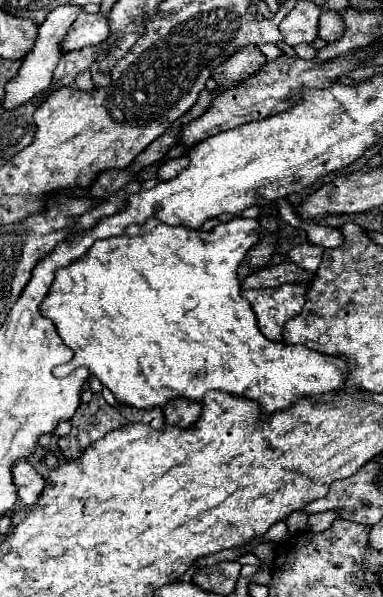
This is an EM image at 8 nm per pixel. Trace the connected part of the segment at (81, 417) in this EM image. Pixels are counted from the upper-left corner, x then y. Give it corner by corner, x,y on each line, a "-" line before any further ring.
94,395
90,403
82,403
76,411
76,415
72,417
72,431
66,435
66,437
60,437
58,439
58,445
60,445
60,453
66,457
66,459
76,459
82,455
82,451
92,445
94,441
102,439
106,433
110,433
112,429
120,429
124,425
130,425
130,423
148,423
152,425
154,429
162,429
164,427
164,415
160,409
152,409
152,411
138,411
134,407
128,407
128,405
118,405
118,407
112,407
108,405
102,395

